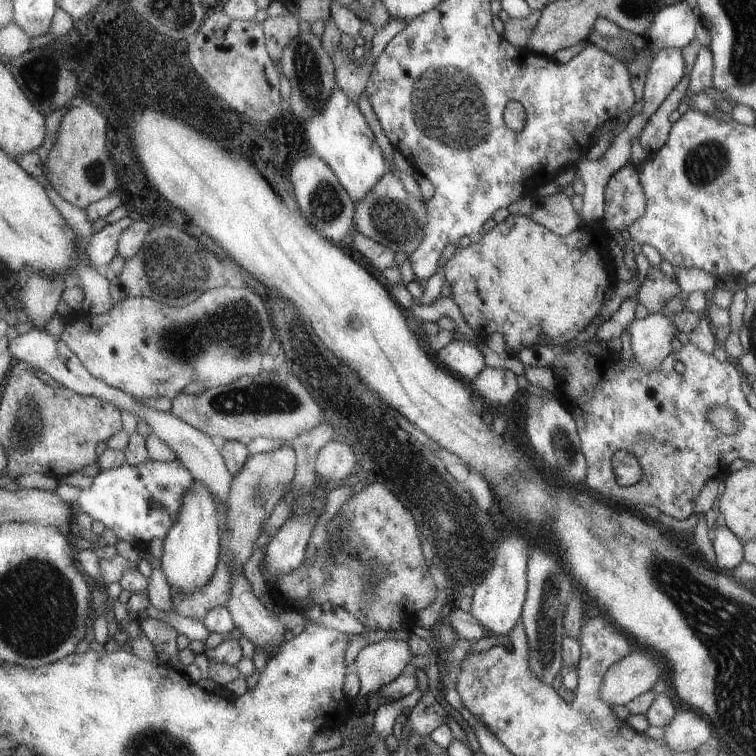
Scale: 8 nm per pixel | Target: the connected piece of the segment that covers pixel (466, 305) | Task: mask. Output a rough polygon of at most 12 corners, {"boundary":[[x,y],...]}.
{"boundary":[[509,214],[442,267],[466,324],[517,354],[576,338],[608,260]]}

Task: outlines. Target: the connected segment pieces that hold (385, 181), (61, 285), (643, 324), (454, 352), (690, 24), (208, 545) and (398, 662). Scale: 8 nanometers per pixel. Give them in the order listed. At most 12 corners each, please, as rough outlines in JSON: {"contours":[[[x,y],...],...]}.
{"contours":[[[388,171],[356,204],[356,230],[392,252],[424,240],[426,198]],[[65,276],[24,278],[21,308],[36,330],[56,316]],[[670,313],[627,325],[632,364],[656,370],[678,336]],[[452,340],[436,352],[464,381],[478,378],[484,356],[466,340]],[[686,1],[659,9],[646,35],[655,51],[688,46],[698,18]],[[184,494],[159,561],[170,588],[204,588],[222,552],[214,494]],[[404,640],[364,646],[355,659],[362,694],[409,669]]]}

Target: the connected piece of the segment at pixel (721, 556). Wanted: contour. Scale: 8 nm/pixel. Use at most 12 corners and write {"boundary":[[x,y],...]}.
{"boundary":[[723,521],[710,525],[718,570],[744,561],[744,542]]}

